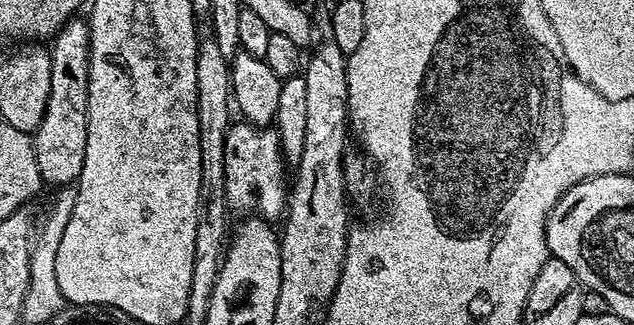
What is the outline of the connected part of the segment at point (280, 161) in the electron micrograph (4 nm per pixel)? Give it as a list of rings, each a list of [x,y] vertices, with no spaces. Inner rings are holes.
[[[238,120],[226,134],[224,148],[224,176],[226,177],[226,199],[231,211],[242,216],[257,216],[267,220],[281,219],[288,205],[288,163],[282,156],[282,141],[278,139],[277,129],[251,126],[245,120]]]

